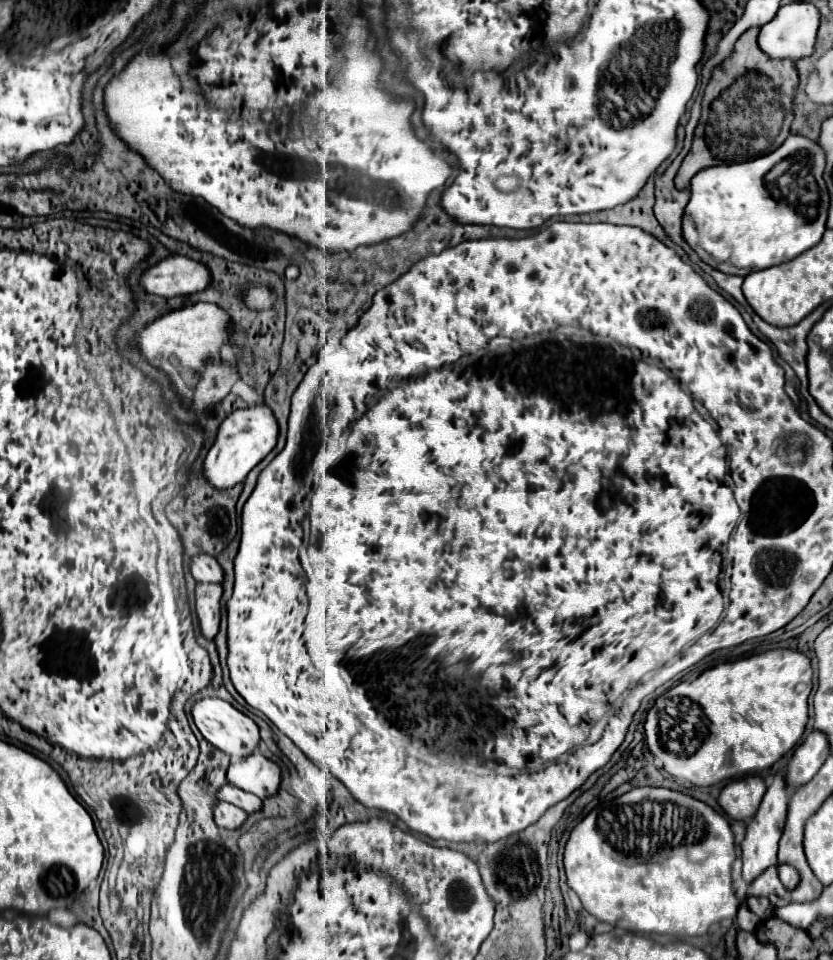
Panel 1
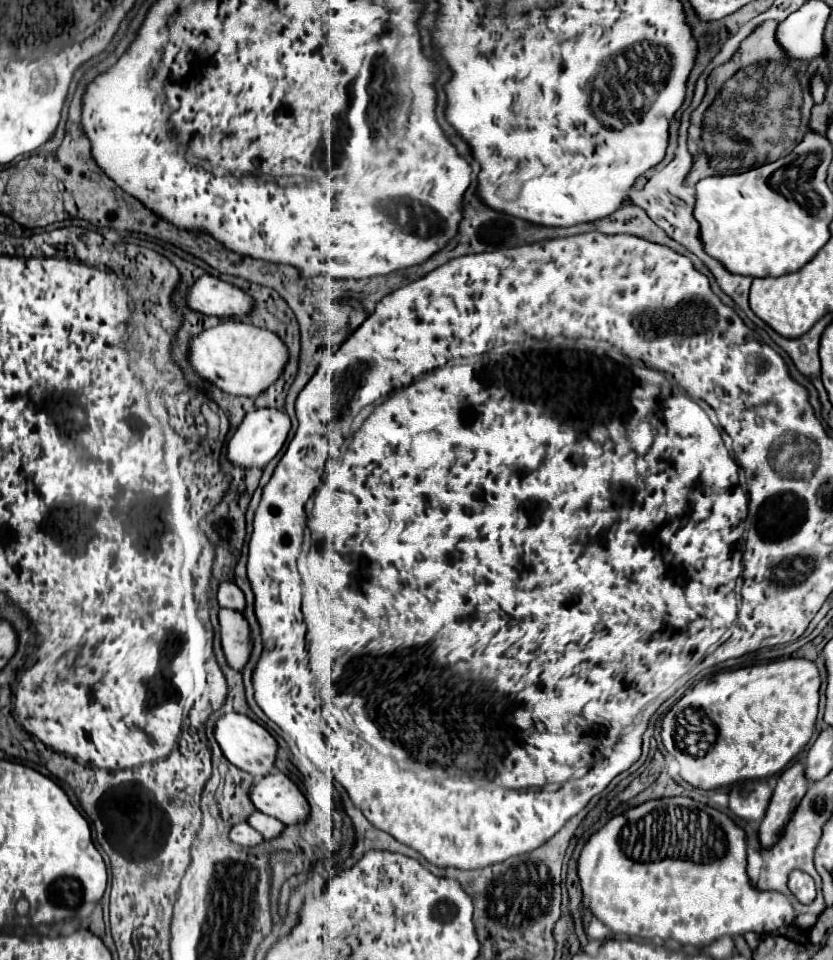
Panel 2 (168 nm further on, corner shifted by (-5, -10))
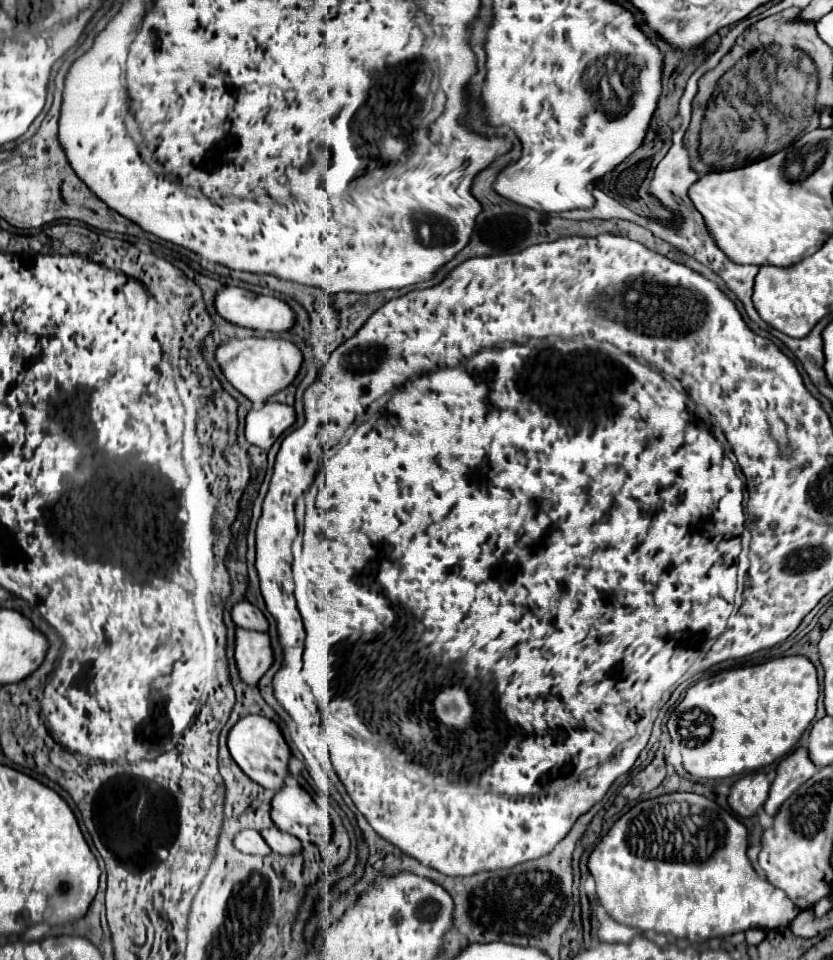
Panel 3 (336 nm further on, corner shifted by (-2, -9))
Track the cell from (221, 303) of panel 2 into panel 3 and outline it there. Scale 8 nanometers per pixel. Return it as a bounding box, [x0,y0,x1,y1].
[215,286,295,332]

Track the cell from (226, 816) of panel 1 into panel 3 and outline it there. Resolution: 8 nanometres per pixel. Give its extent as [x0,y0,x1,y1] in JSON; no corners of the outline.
[235,830,271,856]

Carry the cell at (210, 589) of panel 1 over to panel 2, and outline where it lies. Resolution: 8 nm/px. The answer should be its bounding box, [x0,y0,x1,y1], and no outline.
[218,609,250,671]

